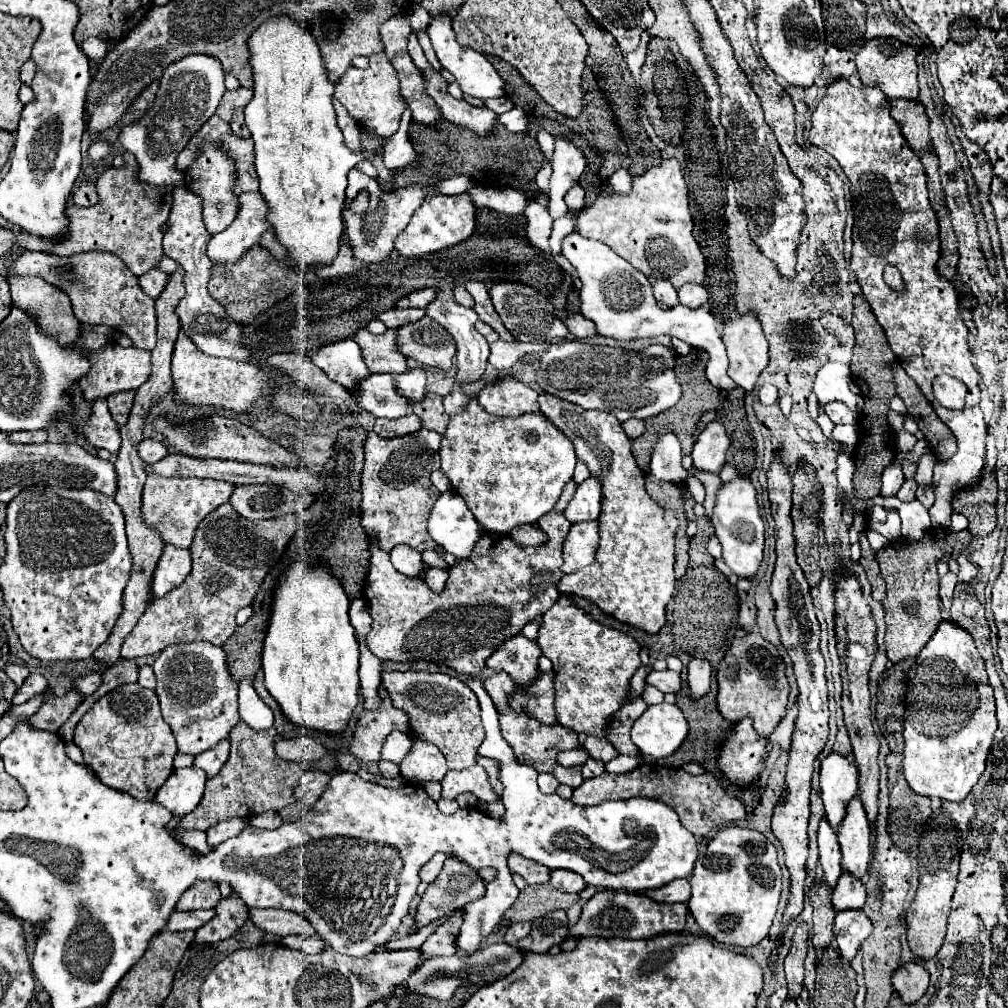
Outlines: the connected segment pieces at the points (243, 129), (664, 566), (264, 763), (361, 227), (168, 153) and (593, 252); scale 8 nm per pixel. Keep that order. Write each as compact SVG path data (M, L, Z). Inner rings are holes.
M235 108L235 114L233 114L233 120L229 122L229 126L231 126L233 134L237 134L237 136L241 136L241 138L251 138L249 128L247 128L245 122L243 122L243 110L241 110L241 108Z
M545 392L539 394L541 412L563 430L573 442L577 460L601 482L599 546L595 562L577 572L565 574L557 584L561 596L581 596L591 600L615 620L645 632L659 632L665 624L665 606L675 590L675 534L663 518L663 510L645 492L645 472L635 464L631 440L619 420L609 412L585 410Z
M243 720L231 730L231 754L221 772L207 780L205 792L197 808L185 814L179 822L179 828L207 830L213 824L227 820L229 816L257 816L267 810L283 810L289 804L295 804L295 786L303 776L303 766L279 758L273 750L275 746L275 728L253 730Z
M353 168L349 172L349 186L347 186L347 202L345 202L345 212L343 212L343 220L345 220L345 236L349 240L349 246L353 248L353 258L359 260L365 266L371 264L379 264L383 262L391 252L393 252L393 242L395 238L401 234L401 230L409 224L413 212L417 210L417 206L421 204L421 200L425 200L427 194L437 194L437 190L433 188L433 184L427 186L407 186L407 188L399 188L395 190L395 194L385 194L379 190L379 186L375 186L375 180L365 176L361 170ZM361 190L367 190L371 196L369 208L367 212L355 214L349 212L349 204L357 198L357 194Z
M189 54L165 68L157 96L149 110L143 114L143 118L123 126L119 132L123 152L131 152L139 164L137 180L153 186L183 186L185 174L175 166L177 154L187 146L201 124L215 114L223 94L223 68L213 56Z
M577 230L563 238L561 254L579 272L579 280L581 280L581 290L579 290L581 308L579 310L585 318L589 318L595 324L597 334L615 338L615 340L657 338L657 336L681 338L689 346L701 348L709 354L707 378L715 388L731 390L735 386L735 382L727 376L729 362L727 362L725 346L721 342L721 332L715 324L715 318L705 308L693 310L693 308L677 306L677 308L663 311L653 298L649 280L641 272L633 270L629 266L629 262L623 260L621 256L617 256L607 244L603 244L599 240L583 238ZM623 274L631 274L631 278L623 278Z

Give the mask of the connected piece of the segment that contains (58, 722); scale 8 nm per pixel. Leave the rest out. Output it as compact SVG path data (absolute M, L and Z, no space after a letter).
M73 690L61 698L51 694L41 704L41 708L29 718L29 726L37 730L45 730L45 732L57 732L63 726L63 722L73 714L73 710L79 706L81 700L83 696Z

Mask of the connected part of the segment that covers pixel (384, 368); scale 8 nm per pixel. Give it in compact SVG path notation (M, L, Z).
M361 328L353 338L357 338L357 344L361 344L365 364L371 372L407 372L407 358L397 350L395 330L387 330L385 334L375 336L367 328Z

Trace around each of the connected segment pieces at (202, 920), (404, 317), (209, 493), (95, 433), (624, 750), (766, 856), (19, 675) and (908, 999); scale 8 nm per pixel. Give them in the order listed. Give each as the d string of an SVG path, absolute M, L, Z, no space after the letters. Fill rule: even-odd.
M197 910L197 912L177 912L169 918L165 930L197 930L215 916L215 910Z
M393 308L393 310L387 310L387 314L381 314L381 316L379 316L379 320L381 320L387 328L399 328L399 326L403 326L403 324L417 322L419 318L423 318L423 310L417 310L417 308L411 308L411 310Z
M147 474L147 484L143 490L143 516L149 526L155 526L167 544L177 544L179 548L189 548L197 524L215 508L225 504L233 494L233 484L223 480L203 480L203 478L165 478L157 474Z
M97 398L93 402L93 416L85 424L85 438L91 446L105 448L111 454L119 450L121 446L119 424L111 418L105 398Z
M643 698L633 700L633 704L623 706L613 715L612 722L606 729L606 739L621 752L621 754L629 754L635 756L637 754L637 746L631 742L631 726L633 722L647 710L647 704Z
M729 826L721 828L707 846L707 856L695 862L691 898L687 902L705 936L725 946L751 948L769 932L781 896L781 866L777 850L761 832Z
M7 664L7 666L5 666L5 672L7 672L7 676L9 676L17 686L21 686L23 680L29 676L29 668L27 668L27 666L19 666L19 664Z
M909 962L895 970L895 974L891 976L891 986L905 1004L913 1004L925 994L929 986L929 974L925 974L923 966Z

